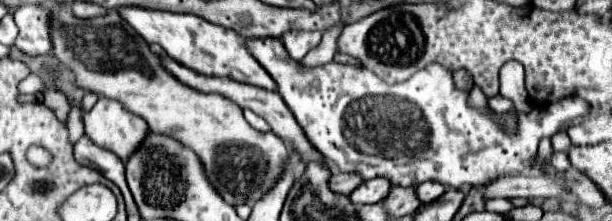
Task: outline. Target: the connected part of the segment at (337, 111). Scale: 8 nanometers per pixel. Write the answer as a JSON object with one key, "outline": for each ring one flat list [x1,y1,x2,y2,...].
{"outline":[[247,38,247,48,253,58,269,72,269,76,273,76,277,82,277,92,293,112,307,140,327,162,337,166,341,172,359,172,363,180,377,176,389,178,395,186,417,186,421,182,435,180,453,188,481,188,503,176,529,172,539,142,543,138,551,138,569,120,585,116,589,110,585,100,569,96,549,104,547,108,533,108,527,114,515,114,517,128,511,134,489,114,487,108,471,106,469,92,459,90,453,82,451,70,441,64,427,64,409,80,387,84,365,66,327,62,325,66,307,68,287,56,287,50,279,38]]}

